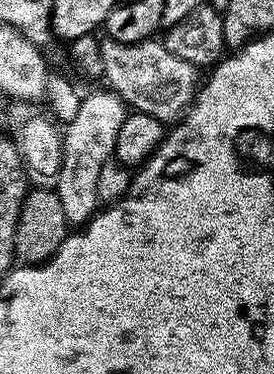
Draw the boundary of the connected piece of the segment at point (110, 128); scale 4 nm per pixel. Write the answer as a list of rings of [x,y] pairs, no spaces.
[[[111,90],[92,92],[81,99],[78,114],[62,132],[64,153],[60,176],[54,191],[62,202],[69,225],[83,226],[96,215],[100,199],[98,198],[98,173],[107,160],[113,159],[114,142],[118,142],[118,129],[128,117],[129,109],[123,100]]]

